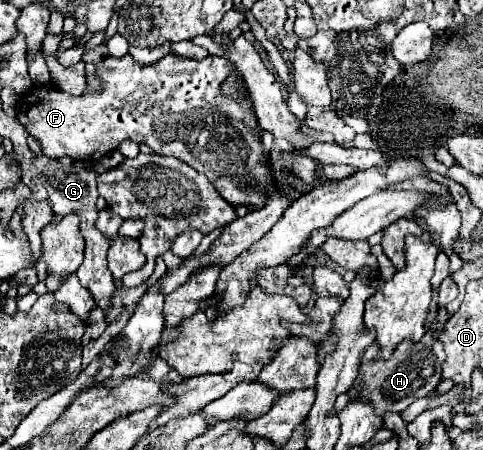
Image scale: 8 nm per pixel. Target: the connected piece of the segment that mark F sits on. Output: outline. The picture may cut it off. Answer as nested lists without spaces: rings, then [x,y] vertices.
[[[130,53],[124,57],[104,57],[100,63],[96,63],[94,69],[94,77],[102,83],[100,91],[86,87],[80,97],[74,97],[56,89],[50,81],[48,85],[40,85],[26,95],[26,101],[20,105],[16,119],[28,131],[28,135],[40,143],[40,149],[46,157],[70,157],[74,161],[98,163],[124,139],[134,139],[136,143],[144,141],[154,149],[154,153],[178,157],[198,173],[204,173],[230,205],[252,205],[254,209],[260,209],[268,199],[266,187],[272,179],[272,167],[268,163],[264,165],[262,161],[266,153],[260,143],[260,129],[252,101],[234,101],[224,97],[220,91],[220,83],[226,79],[232,67],[234,65],[230,65],[226,57],[214,55],[198,61],[170,53],[152,65],[136,63]]]

